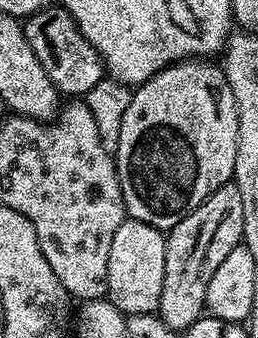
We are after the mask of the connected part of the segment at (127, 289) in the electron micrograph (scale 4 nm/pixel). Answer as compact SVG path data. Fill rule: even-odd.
M129 218L120 222L116 235L112 237L112 246L108 250L106 296L127 317L157 313L160 294L164 290L165 250L166 236L163 229Z

